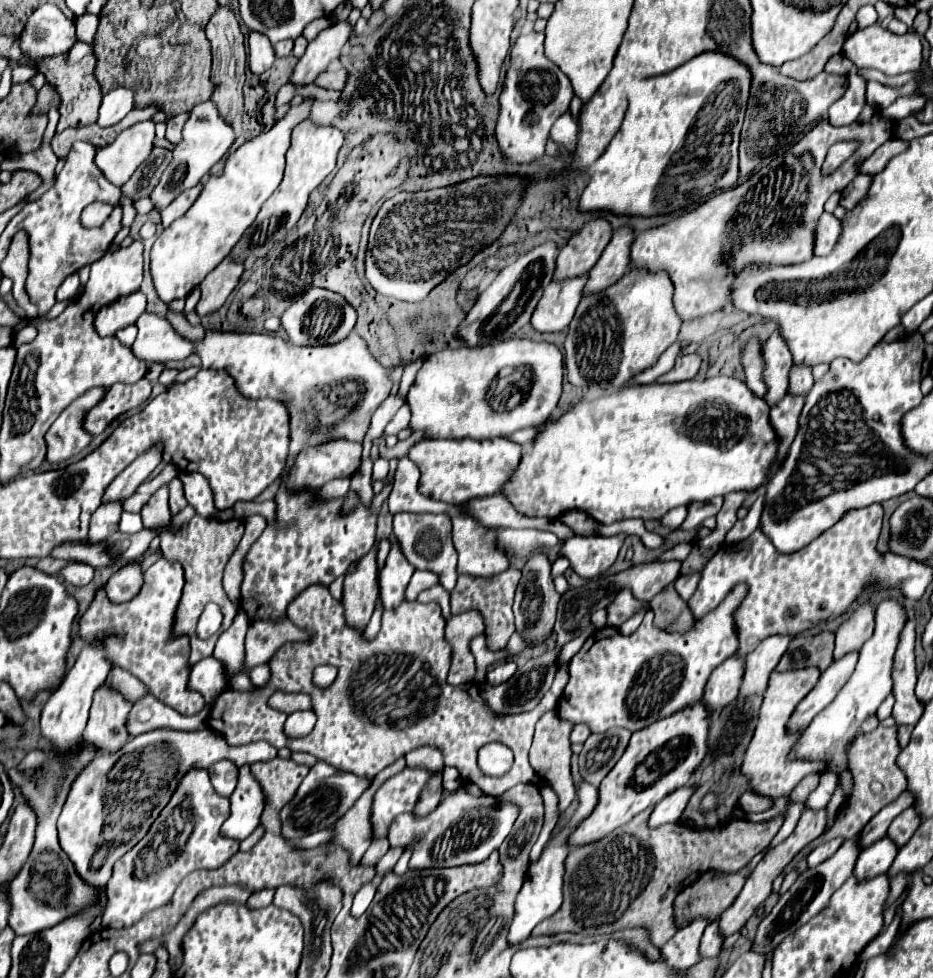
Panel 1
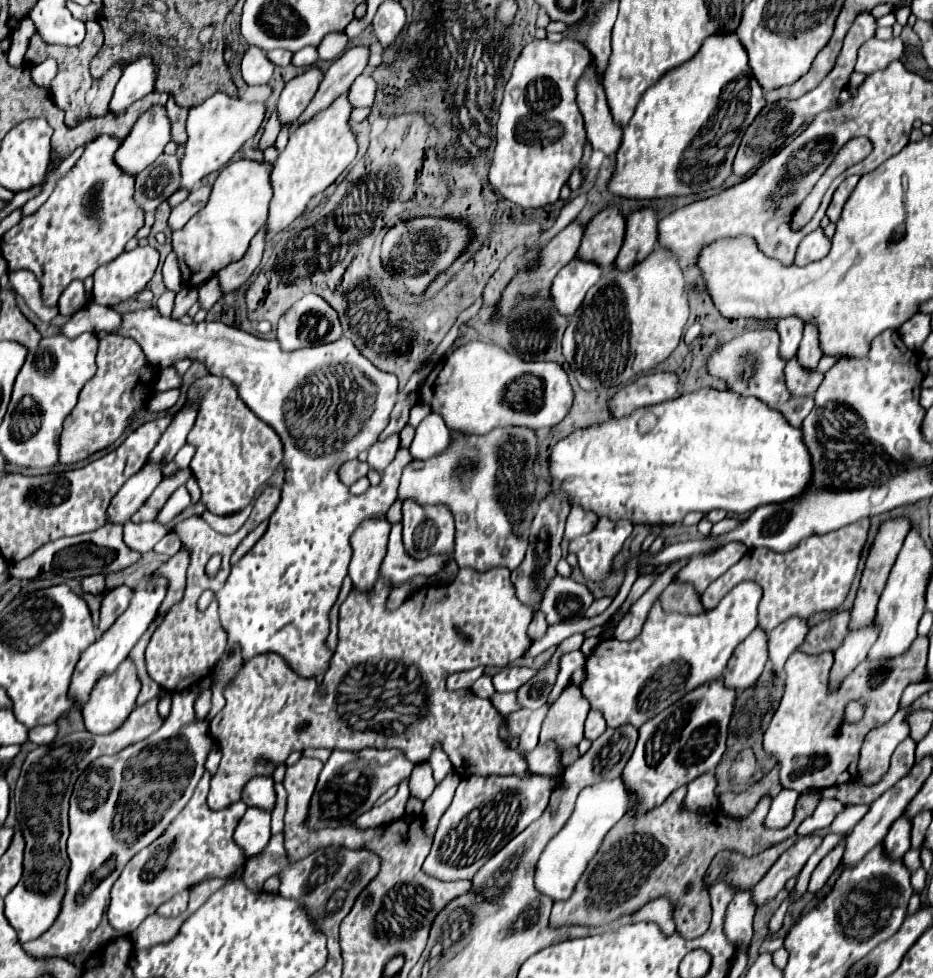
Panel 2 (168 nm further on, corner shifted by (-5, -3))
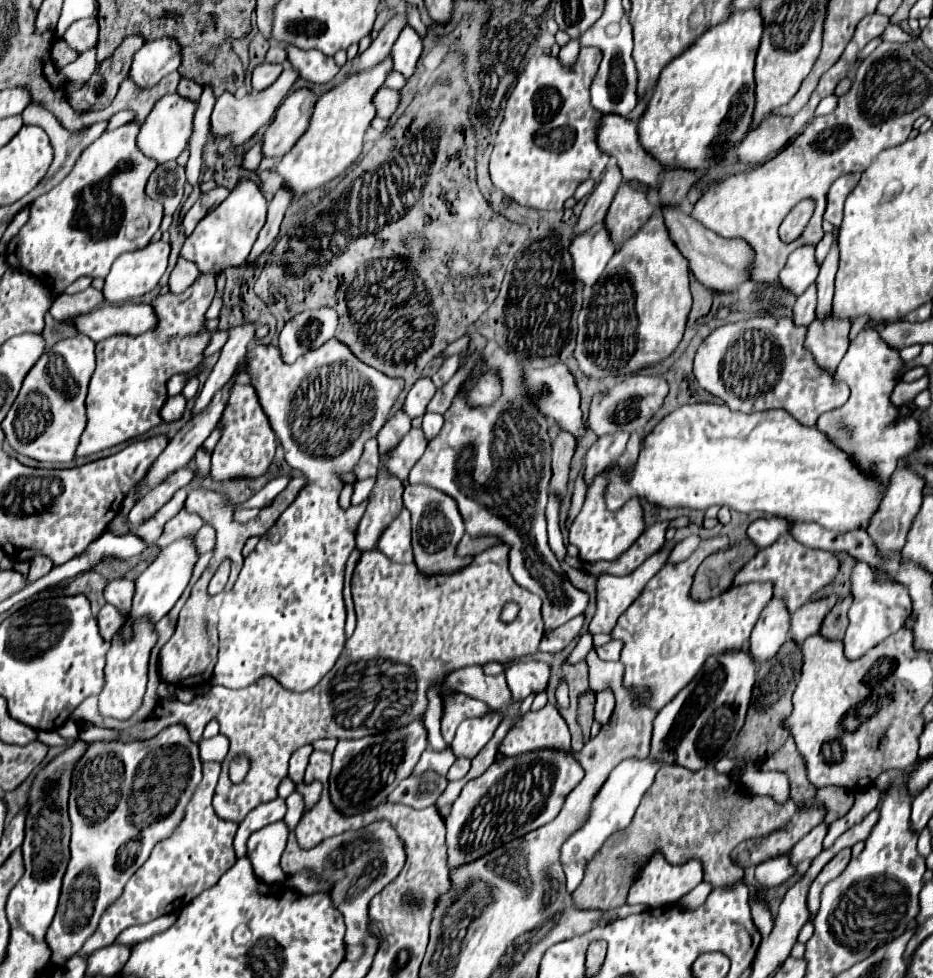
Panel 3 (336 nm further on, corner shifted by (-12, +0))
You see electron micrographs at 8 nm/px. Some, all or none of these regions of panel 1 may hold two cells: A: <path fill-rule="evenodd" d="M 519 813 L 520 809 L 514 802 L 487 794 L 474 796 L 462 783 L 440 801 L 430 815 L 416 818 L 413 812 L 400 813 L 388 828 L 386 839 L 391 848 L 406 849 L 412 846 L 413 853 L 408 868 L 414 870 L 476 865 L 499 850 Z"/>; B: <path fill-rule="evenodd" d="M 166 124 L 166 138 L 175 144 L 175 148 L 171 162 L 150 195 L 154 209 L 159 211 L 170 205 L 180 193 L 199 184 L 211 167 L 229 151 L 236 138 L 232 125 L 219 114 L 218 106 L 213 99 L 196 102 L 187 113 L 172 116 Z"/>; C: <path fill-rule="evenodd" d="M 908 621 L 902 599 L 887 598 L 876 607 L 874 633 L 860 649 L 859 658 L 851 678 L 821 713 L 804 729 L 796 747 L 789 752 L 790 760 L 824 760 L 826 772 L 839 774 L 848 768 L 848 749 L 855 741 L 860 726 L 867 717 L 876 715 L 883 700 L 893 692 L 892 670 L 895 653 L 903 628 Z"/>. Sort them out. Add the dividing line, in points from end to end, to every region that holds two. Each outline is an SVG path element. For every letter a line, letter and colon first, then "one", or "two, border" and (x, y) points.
A: one
B: two, border (187, 113), (182, 124), (180, 140), (175, 144)
C: one

